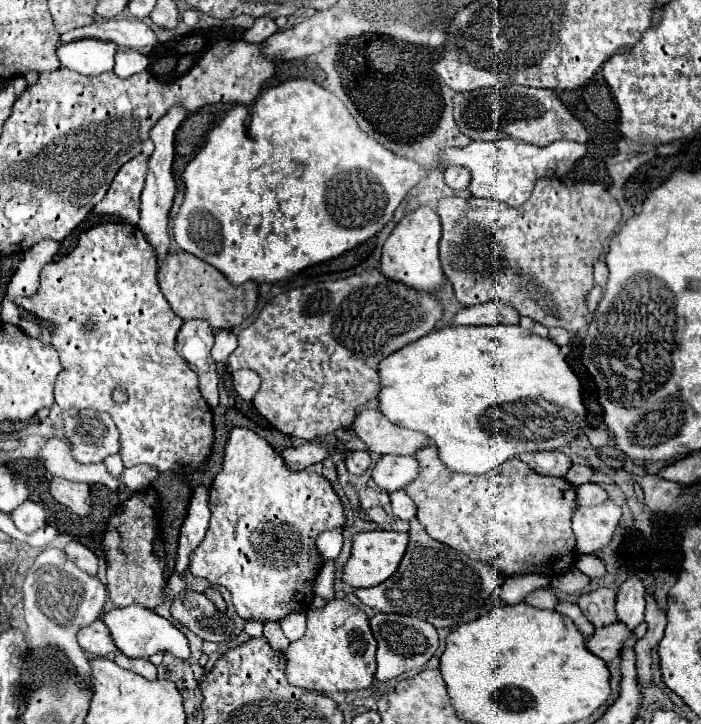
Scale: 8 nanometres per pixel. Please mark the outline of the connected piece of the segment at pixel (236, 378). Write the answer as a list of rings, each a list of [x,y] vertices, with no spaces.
[[[238,370],[232,372],[232,382],[234,382],[234,390],[240,394],[242,400],[252,400],[260,390],[262,378],[254,370]]]

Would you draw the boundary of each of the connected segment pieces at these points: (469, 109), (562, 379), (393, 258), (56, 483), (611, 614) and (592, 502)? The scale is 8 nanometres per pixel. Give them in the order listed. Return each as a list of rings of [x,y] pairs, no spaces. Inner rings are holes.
[[[482,88],[474,92],[460,92],[454,96],[454,120],[458,128],[472,140],[498,140],[498,138],[520,138],[528,144],[546,146],[560,138],[586,142],[588,132],[584,124],[570,114],[562,100],[548,88]]]
[[[498,324],[498,326],[448,326],[442,330],[434,330],[428,336],[422,336],[420,340],[416,340],[416,344],[408,344],[408,348],[400,348],[400,352],[394,352],[392,356],[388,356],[388,360],[380,362],[380,380],[384,384],[378,400],[380,400],[380,410],[382,414],[392,420],[398,426],[410,428],[410,430],[418,430],[424,432],[426,436],[430,436],[430,440],[434,440],[440,460],[454,472],[466,472],[466,474],[488,474],[490,470],[498,468],[502,462],[510,460],[510,458],[518,458],[520,454],[526,452],[552,452],[564,446],[570,446],[572,442],[578,440],[580,430],[584,430],[586,426],[586,406],[582,400],[582,384],[580,378],[574,374],[574,370],[570,368],[570,364],[566,362],[566,356],[560,352],[560,346],[550,340],[550,338],[542,338],[534,332],[526,332],[522,326],[510,326],[510,324]]]
[[[420,206],[414,212],[408,212],[388,236],[382,248],[380,272],[394,282],[400,282],[416,292],[430,292],[436,294],[438,288],[444,286],[444,270],[438,256],[438,242],[442,238],[442,224],[438,214],[428,208]]]
[[[64,478],[50,480],[50,494],[64,506],[68,506],[78,516],[88,514],[90,510],[90,488],[88,484],[68,482]]]
[[[600,588],[594,592],[582,594],[578,600],[578,606],[594,626],[608,626],[612,622],[618,622],[616,592],[610,588]]]
[[[586,482],[586,484],[578,486],[576,492],[578,492],[578,504],[580,506],[598,506],[598,504],[604,504],[608,500],[606,490],[594,482]]]

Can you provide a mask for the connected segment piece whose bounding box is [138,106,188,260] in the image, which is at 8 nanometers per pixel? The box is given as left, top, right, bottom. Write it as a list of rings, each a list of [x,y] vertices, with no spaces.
[[[172,108],[172,112],[168,112],[168,116],[164,116],[156,128],[152,128],[150,138],[156,146],[154,154],[150,156],[150,166],[148,166],[148,176],[146,176],[146,186],[142,192],[142,208],[140,208],[140,222],[138,228],[144,232],[146,240],[154,246],[158,260],[164,260],[168,256],[170,250],[170,232],[168,232],[168,222],[170,222],[170,208],[174,204],[174,196],[176,196],[176,182],[174,182],[174,174],[172,174],[172,162],[174,162],[174,142],[176,142],[176,130],[182,124],[182,120],[188,114],[184,112],[184,108]]]

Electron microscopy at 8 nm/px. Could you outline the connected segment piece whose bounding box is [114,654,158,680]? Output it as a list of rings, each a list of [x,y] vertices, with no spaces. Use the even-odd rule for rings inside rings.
[[[116,654],[114,662],[120,666],[120,668],[126,668],[126,670],[132,670],[140,676],[144,676],[146,680],[156,680],[158,672],[156,672],[156,666],[152,666],[148,660],[144,658],[128,658],[124,654]]]

